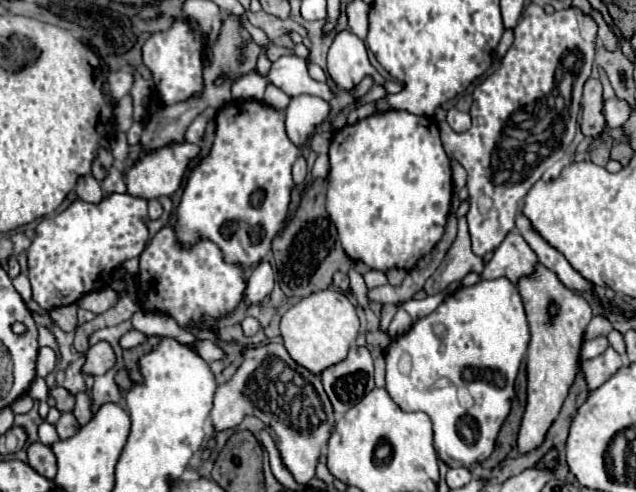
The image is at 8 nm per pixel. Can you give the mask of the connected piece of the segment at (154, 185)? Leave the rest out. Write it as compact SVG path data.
M183 142L183 144L173 144L173 146L167 146L167 148L161 148L157 152L147 152L143 158L139 158L139 162L133 166L129 164L127 166L127 172L125 172L125 184L127 184L127 192L135 198L143 198L143 200L153 200L153 198L161 198L161 196L173 196L181 182L183 182L183 176L189 168L189 162L201 152L201 148L197 144L189 144L189 142Z

